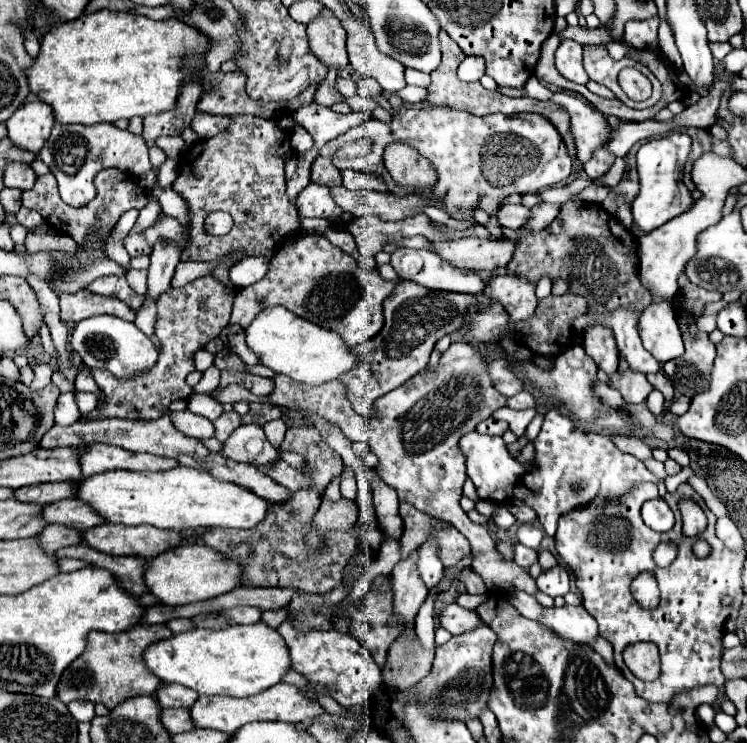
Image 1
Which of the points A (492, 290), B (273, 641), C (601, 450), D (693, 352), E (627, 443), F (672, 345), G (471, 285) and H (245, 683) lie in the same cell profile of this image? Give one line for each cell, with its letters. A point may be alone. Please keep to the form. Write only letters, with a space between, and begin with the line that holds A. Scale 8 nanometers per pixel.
A
B H
C
D
E
F
G

